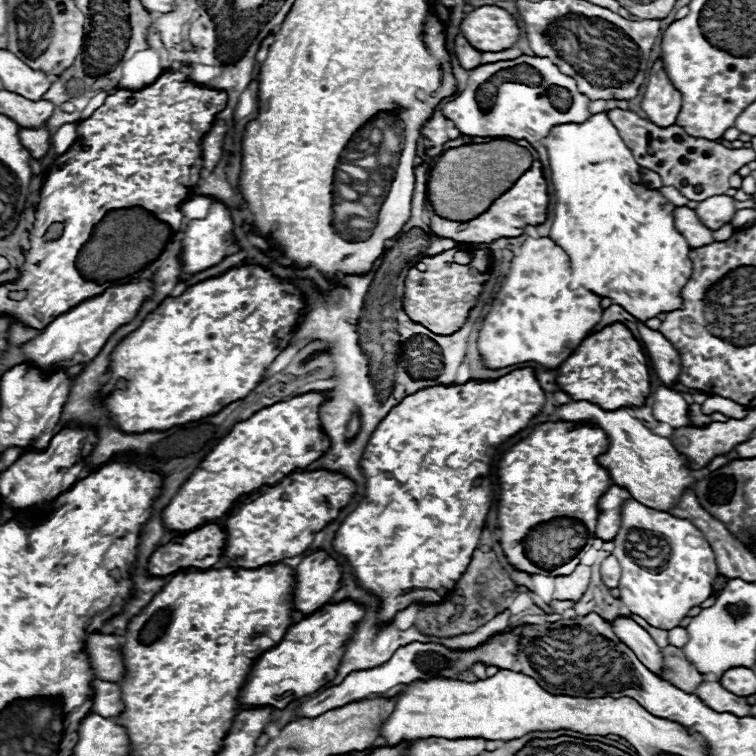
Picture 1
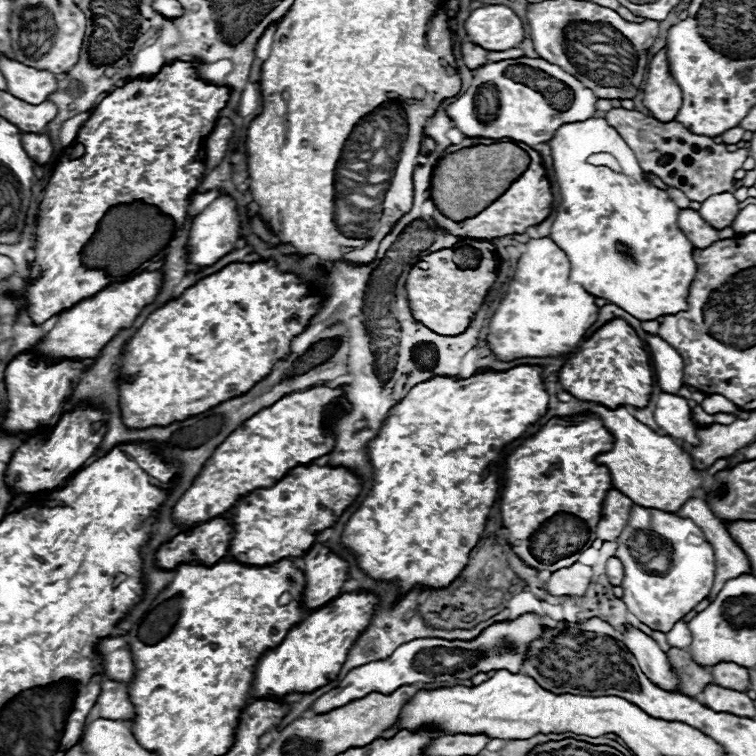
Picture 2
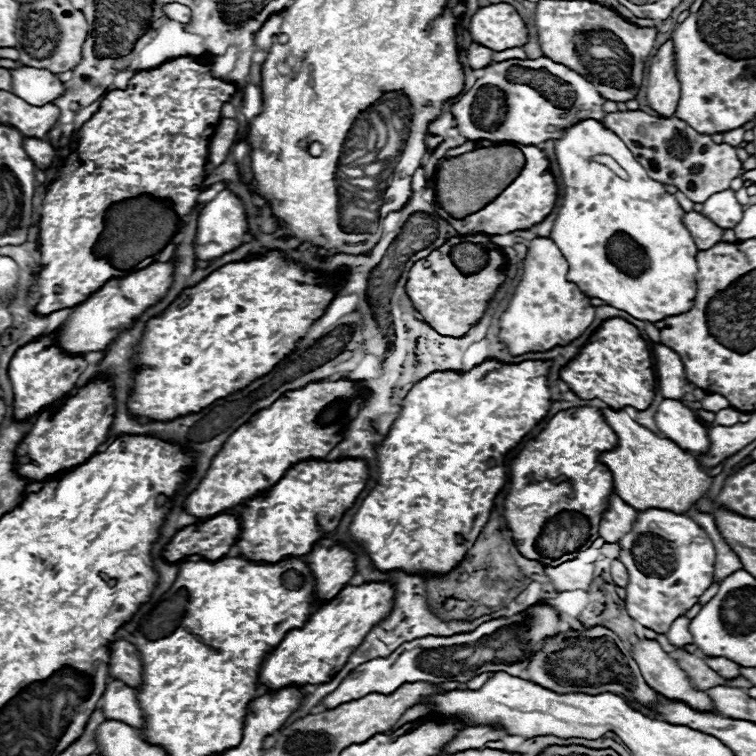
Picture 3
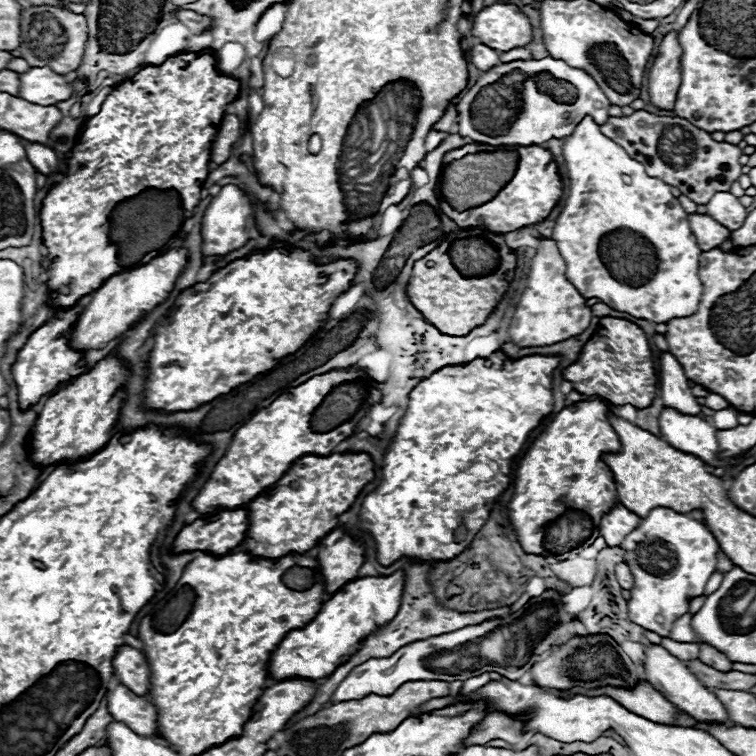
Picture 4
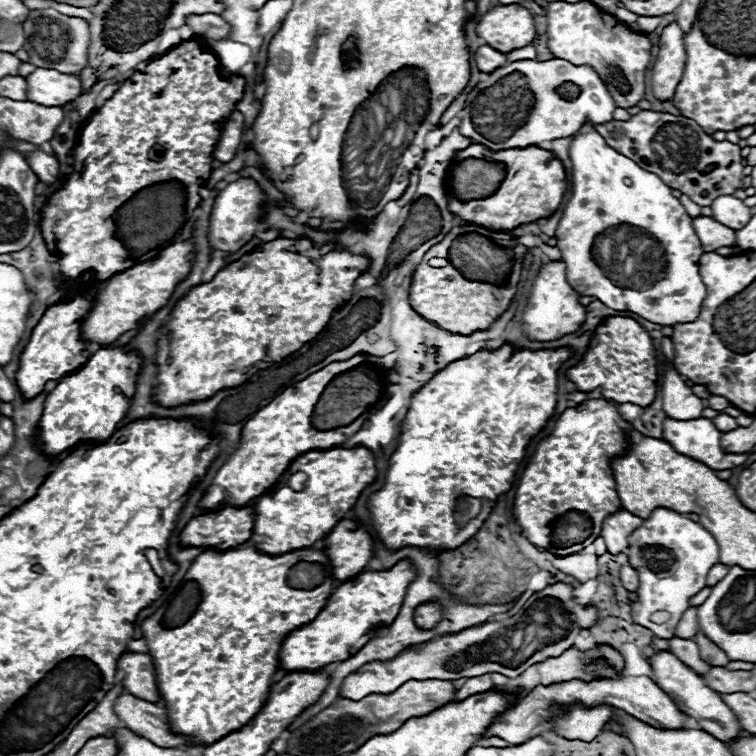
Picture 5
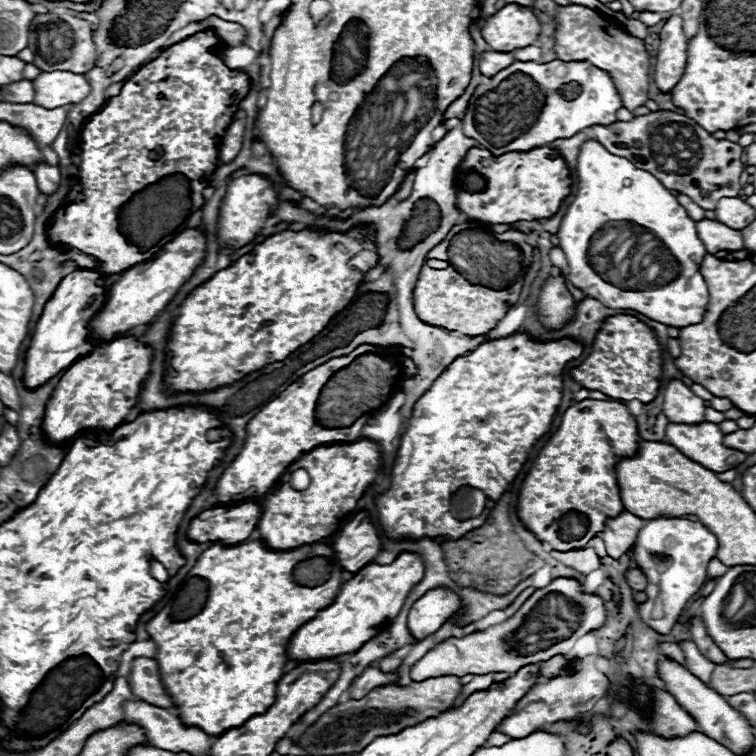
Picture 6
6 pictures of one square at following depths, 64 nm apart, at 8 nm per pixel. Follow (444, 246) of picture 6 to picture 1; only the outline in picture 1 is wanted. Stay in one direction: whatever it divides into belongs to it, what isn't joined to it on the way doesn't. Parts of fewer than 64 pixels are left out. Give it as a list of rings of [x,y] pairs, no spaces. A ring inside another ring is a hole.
[[[454,248],[446,250],[436,256],[424,256],[420,262],[426,264],[426,270],[418,270],[412,266],[406,276],[406,286],[404,286],[404,296],[402,296],[402,308],[404,312],[418,324],[430,328],[430,332],[438,334],[450,334],[460,330],[464,320],[468,318],[470,310],[474,308],[484,282],[488,280],[488,252],[478,250],[470,264],[456,264],[454,258]]]

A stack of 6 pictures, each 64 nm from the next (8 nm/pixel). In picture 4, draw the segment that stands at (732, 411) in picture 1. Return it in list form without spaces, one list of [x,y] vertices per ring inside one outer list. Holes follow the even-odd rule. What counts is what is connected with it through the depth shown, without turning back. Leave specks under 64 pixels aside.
[[[708,394],[708,396],[704,398],[704,406],[710,408],[710,410],[722,410],[722,408],[728,408],[730,404],[728,404],[728,400],[722,398],[720,394]]]

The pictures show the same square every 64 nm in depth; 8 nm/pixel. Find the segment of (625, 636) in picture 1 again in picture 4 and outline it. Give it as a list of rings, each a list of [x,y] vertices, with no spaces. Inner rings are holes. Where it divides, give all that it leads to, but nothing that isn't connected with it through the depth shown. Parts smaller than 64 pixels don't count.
[[[648,644],[646,650],[644,650],[644,680],[648,680],[668,702],[672,702],[676,708],[688,712],[690,716],[694,716],[696,720],[718,720],[718,722],[724,722],[728,724],[728,714],[724,710],[724,706],[720,704],[720,700],[708,690],[704,688],[698,678],[676,658],[672,656],[668,650],[664,650],[662,646],[658,644]]]

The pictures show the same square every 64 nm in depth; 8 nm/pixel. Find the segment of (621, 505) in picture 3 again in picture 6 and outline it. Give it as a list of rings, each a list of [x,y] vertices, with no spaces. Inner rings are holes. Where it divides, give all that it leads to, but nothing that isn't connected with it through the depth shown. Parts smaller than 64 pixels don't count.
[[[624,510],[618,516],[606,520],[606,528],[596,536],[606,544],[608,556],[620,558],[622,554],[628,554],[628,550],[632,548],[634,536],[638,534],[638,528],[642,528],[642,524],[644,524],[642,518]]]

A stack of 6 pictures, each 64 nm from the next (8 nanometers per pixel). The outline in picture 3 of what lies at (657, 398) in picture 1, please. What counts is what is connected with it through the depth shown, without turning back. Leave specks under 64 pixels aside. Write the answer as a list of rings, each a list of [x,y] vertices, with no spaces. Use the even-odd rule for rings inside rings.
[[[662,398],[656,410],[658,430],[674,440],[680,448],[690,452],[706,452],[708,448],[708,428],[704,428],[694,412],[682,402],[672,398]]]

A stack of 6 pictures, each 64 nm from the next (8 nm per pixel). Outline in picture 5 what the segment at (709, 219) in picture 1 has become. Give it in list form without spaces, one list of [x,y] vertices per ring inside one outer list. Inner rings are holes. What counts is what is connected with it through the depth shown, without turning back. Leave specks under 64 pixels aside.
[[[718,196],[710,208],[712,208],[714,220],[718,220],[720,224],[726,224],[728,228],[734,228],[734,230],[746,226],[748,220],[752,218],[750,208],[744,206],[744,202],[734,196]]]

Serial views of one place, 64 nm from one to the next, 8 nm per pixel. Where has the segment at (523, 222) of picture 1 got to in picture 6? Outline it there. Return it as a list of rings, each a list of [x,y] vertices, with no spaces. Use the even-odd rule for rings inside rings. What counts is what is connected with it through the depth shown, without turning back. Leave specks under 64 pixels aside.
[[[470,148],[462,160],[462,168],[474,168],[482,176],[488,178],[486,192],[468,194],[460,192],[456,198],[456,206],[468,218],[478,220],[486,226],[492,224],[512,224],[518,220],[540,220],[550,218],[558,212],[560,202],[570,194],[570,170],[562,156],[550,158],[550,148],[532,148],[528,152],[506,152],[502,156],[494,156],[484,148]]]

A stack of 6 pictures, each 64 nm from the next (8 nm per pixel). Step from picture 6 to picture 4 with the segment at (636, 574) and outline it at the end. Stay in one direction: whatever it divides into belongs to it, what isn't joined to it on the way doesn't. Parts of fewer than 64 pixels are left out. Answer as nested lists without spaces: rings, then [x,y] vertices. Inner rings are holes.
[[[620,562],[620,564],[616,564],[616,580],[618,580],[618,584],[622,586],[622,588],[626,588],[626,590],[630,590],[632,586],[634,586],[634,578],[632,578],[632,572],[630,572],[630,568],[624,564],[624,562]]]

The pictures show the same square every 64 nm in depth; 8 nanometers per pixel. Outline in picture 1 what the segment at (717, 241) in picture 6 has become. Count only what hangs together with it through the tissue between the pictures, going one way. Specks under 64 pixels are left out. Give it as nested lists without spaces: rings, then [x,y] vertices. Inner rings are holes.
[[[686,206],[674,208],[674,226],[686,238],[690,248],[700,248],[702,244],[710,244],[710,240],[714,240],[712,238],[712,230],[706,228],[696,218],[696,214],[690,208],[686,208]]]

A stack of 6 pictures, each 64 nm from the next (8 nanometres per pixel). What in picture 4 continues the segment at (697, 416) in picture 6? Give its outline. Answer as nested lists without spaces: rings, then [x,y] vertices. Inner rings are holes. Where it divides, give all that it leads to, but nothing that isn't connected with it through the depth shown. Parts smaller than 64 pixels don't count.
[[[660,352],[658,364],[659,395],[664,404],[670,404],[672,408],[692,416],[700,416],[700,404],[696,396],[692,396],[692,388],[680,362],[670,352]]]

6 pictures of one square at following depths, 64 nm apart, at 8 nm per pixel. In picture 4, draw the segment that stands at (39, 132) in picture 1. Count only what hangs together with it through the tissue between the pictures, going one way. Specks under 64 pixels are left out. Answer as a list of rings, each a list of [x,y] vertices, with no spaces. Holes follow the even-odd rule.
[[[28,142],[26,144],[26,156],[30,156],[30,164],[34,164],[34,168],[42,174],[50,174],[56,170],[56,152],[52,148],[48,148],[46,144],[40,142]]]

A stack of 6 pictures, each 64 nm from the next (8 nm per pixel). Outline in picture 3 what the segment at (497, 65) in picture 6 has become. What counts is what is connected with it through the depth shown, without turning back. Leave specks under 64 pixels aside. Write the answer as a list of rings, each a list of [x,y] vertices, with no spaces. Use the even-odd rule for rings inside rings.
[[[472,42],[466,50],[466,58],[468,58],[468,66],[478,70],[478,68],[486,68],[486,64],[492,62],[492,50],[486,46],[480,46],[476,42]]]

